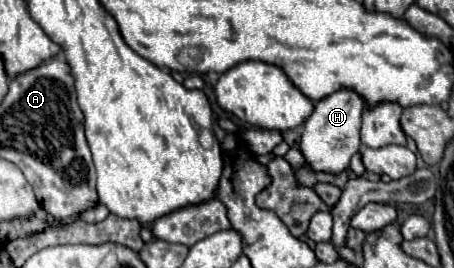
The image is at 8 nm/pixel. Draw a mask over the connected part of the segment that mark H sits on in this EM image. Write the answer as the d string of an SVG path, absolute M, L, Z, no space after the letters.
M339 89L333 95L317 101L315 111L305 121L305 131L301 137L301 153L307 159L309 169L325 171L325 173L341 173L349 167L351 157L359 151L361 139L361 115L365 109L365 101L353 89Z

